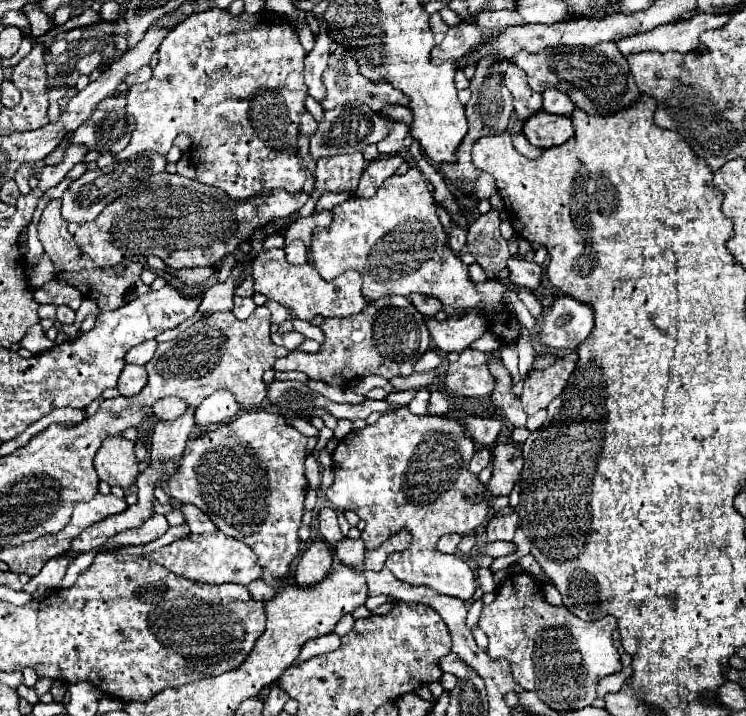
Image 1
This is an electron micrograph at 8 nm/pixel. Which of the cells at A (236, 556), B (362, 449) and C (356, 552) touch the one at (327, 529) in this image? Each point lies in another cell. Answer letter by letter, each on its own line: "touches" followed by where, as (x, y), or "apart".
A: apart
B: touches (332, 508)
C: touches (337, 543)

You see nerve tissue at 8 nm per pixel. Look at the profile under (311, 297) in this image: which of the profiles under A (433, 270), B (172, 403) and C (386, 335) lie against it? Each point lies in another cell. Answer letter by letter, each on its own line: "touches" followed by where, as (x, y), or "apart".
A: touches (341, 274)
B: apart
C: touches (349, 315)

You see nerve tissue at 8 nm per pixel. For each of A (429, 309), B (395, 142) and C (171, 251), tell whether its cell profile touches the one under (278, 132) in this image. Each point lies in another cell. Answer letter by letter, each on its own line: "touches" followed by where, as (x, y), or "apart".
A: apart
B: apart
C: touches (214, 186)

